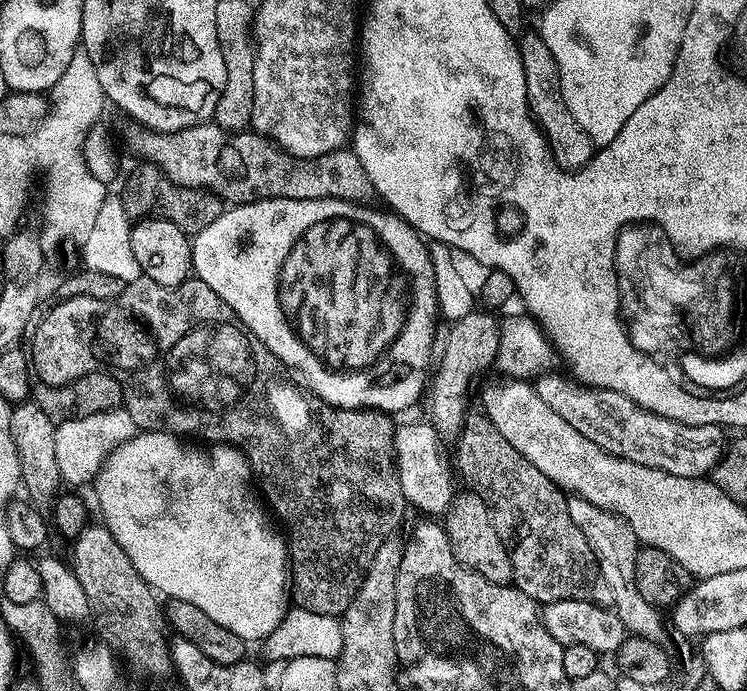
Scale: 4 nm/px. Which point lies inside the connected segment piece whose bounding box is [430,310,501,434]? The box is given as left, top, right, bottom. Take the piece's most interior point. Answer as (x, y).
(474, 340)

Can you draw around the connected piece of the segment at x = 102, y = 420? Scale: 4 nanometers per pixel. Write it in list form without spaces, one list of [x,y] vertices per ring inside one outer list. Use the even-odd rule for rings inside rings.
[[[121,406],[114,410],[106,410],[102,414],[90,414],[90,418],[74,418],[70,422],[56,425],[54,438],[54,455],[58,457],[60,479],[65,485],[84,484],[87,480],[95,481],[100,469],[104,467],[116,448],[121,448],[138,429],[134,419]]]

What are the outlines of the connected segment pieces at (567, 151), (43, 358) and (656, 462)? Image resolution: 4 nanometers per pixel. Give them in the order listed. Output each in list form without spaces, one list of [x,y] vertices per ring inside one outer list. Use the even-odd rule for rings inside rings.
[[[536,30],[525,31],[518,47],[522,58],[522,70],[526,74],[528,109],[532,111],[532,119],[544,133],[548,149],[552,151],[557,167],[563,170],[584,168],[594,155],[594,145],[586,134],[586,130],[582,130],[582,126],[578,126],[578,122],[574,122],[574,114],[570,114],[570,110],[566,110],[566,102],[562,98],[560,89],[558,66],[550,54],[550,50],[546,50],[546,44],[542,42],[540,33]]]
[[[86,296],[74,297],[61,301],[47,311],[28,346],[33,375],[38,376],[41,385],[45,387],[66,385],[93,371],[93,358],[91,349],[88,348],[88,340],[92,340],[92,332],[96,332],[100,308],[92,308],[92,304],[101,304],[102,301]],[[92,312],[96,312],[96,320],[92,320]]]
[[[548,370],[535,377],[534,387],[538,398],[554,410],[563,421],[582,434],[582,438],[594,442],[594,446],[611,456],[634,462],[638,466],[650,466],[675,476],[704,478],[715,468],[722,455],[719,424],[683,424],[670,418],[662,418],[642,406],[638,406],[626,394],[618,394],[609,388],[589,388],[575,379],[555,376]]]

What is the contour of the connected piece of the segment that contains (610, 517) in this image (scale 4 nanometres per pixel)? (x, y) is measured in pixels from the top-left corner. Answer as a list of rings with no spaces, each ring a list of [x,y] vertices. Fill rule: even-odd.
[[[579,498],[573,499],[568,505],[570,518],[574,518],[574,526],[586,534],[586,542],[590,542],[590,550],[606,578],[606,582],[614,593],[612,608],[622,618],[622,622],[628,627],[629,633],[635,637],[643,637],[646,640],[663,641],[664,626],[660,622],[661,609],[655,608],[642,594],[638,594],[634,566],[636,565],[636,554],[638,541],[634,530],[621,516],[615,512],[607,512],[590,502]]]

